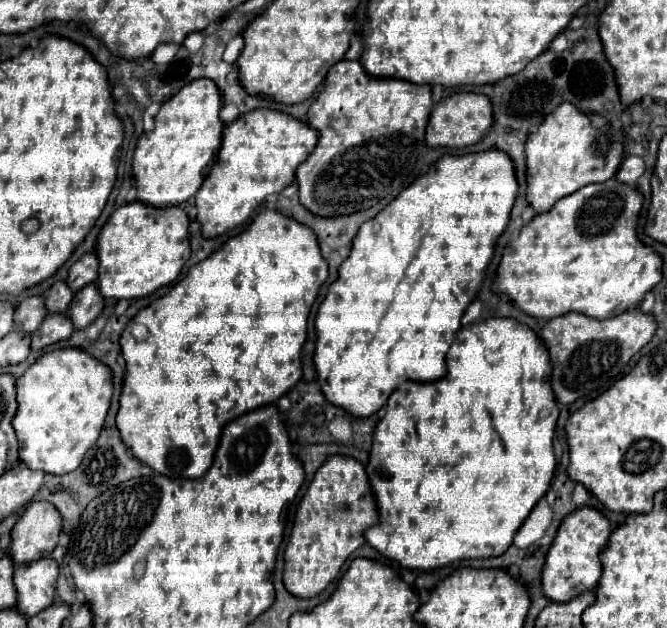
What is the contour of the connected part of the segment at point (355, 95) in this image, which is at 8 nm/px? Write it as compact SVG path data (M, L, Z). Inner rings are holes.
M341 60L339 64L335 64L331 68L331 72L327 74L327 80L325 80L325 86L323 86L321 94L317 96L317 100L309 108L309 124L315 130L319 130L319 142L317 142L313 154L297 168L297 184L299 184L301 204L317 216L341 216L341 214L353 214L353 212L371 208L385 198L395 198L413 178L413 170L415 170L419 152L425 148L425 130L427 130L427 120L429 120L431 110L433 110L433 98L431 98L431 86L427 86L427 84L417 86L413 82L397 80L397 78L375 78L375 76L365 72L365 68L359 60Z

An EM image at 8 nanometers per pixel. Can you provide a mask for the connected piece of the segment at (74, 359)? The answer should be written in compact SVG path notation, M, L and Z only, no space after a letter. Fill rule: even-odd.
M57 348L45 352L17 380L17 414L13 428L19 440L19 458L33 470L47 474L73 472L87 448L95 444L113 396L111 368L83 348Z

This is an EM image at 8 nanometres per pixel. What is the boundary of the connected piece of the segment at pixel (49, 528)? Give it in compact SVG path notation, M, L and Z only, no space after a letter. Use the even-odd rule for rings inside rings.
M31 502L11 530L11 558L15 564L47 558L59 544L63 520L47 502Z

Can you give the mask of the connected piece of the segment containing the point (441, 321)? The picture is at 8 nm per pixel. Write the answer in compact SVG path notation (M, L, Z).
M487 150L487 152L461 154L461 156L445 154L423 176L419 176L411 186L407 186L387 208L383 208L383 212L379 212L375 218L367 220L359 228L359 232L353 240L353 250L351 250L349 258L341 264L339 278L329 286L329 292L327 292L325 300L321 302L317 318L315 318L317 346L315 346L313 362L317 368L317 376L319 376L319 386L331 404L347 410L349 414L353 414L357 418L365 418L365 416L375 414L387 402L389 394L395 390L395 384L401 384L405 380L433 382L433 380L439 380L445 376L445 372L447 372L447 364L445 364L447 348L451 346L455 334L461 328L461 318L463 318L467 306L475 300L479 286L483 284L483 280L487 276L487 268L493 260L495 244L509 224L517 192L519 192L519 182L515 176L515 164L505 152Z

